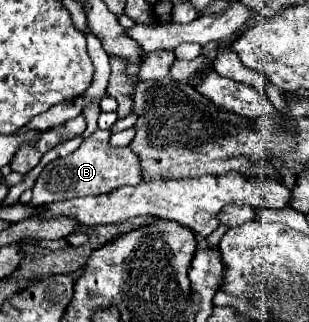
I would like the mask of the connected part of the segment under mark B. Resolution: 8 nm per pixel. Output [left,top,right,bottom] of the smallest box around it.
[30,129,142,207]

